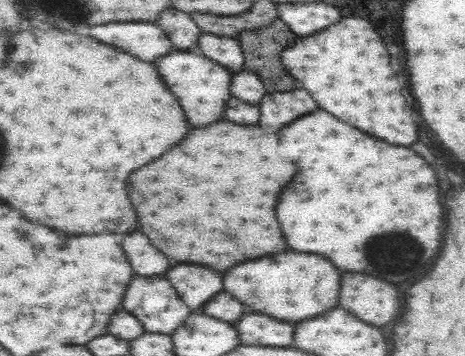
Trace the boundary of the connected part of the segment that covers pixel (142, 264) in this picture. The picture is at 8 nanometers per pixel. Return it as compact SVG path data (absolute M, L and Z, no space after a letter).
M128 234L120 242L134 274L140 276L156 276L162 274L164 266L168 268L168 258L164 258L144 234Z

